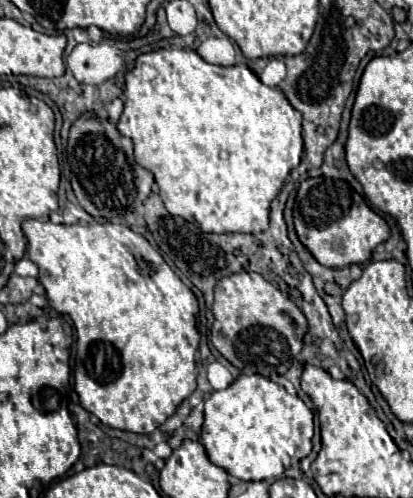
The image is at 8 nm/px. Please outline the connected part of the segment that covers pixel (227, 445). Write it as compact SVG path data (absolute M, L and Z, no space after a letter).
M238 376L226 390L216 390L204 402L204 426L202 426L202 444L208 452L208 458L222 466L228 474L240 480L274 480L284 476L284 470L292 466L292 460L308 456L312 452L312 434L314 434L314 414L298 398L290 396L284 386L260 376Z

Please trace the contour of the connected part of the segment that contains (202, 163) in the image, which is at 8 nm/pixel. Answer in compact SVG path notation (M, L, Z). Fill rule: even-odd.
M162 48L156 52L148 52L138 56L136 66L125 74L125 101L124 112L118 122L118 132L122 136L132 138L134 142L134 154L136 162L150 170L156 178L156 184L160 188L160 198L166 206L166 210L172 216L182 216L184 220L196 224L204 232L214 232L214 234L228 234L228 232L248 232L248 234L258 234L268 230L268 214L270 214L270 202L280 194L280 188L290 174L292 168L300 164L300 158L304 154L304 142L302 142L302 114L292 108L288 98L284 96L282 90L270 88L258 80L258 76L246 66L214 66L204 62L194 50L190 48Z

